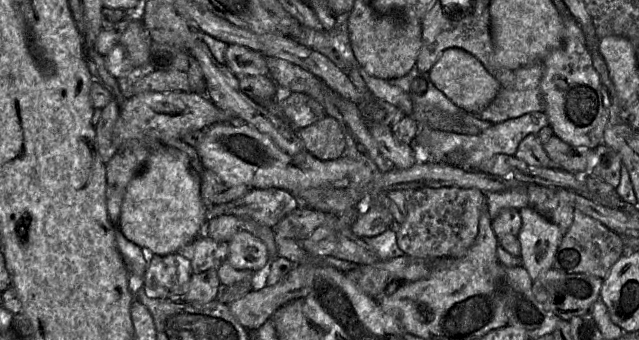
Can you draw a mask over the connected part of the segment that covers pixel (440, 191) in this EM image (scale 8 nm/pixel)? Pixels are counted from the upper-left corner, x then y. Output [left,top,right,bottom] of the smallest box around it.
[396,186,485,257]

